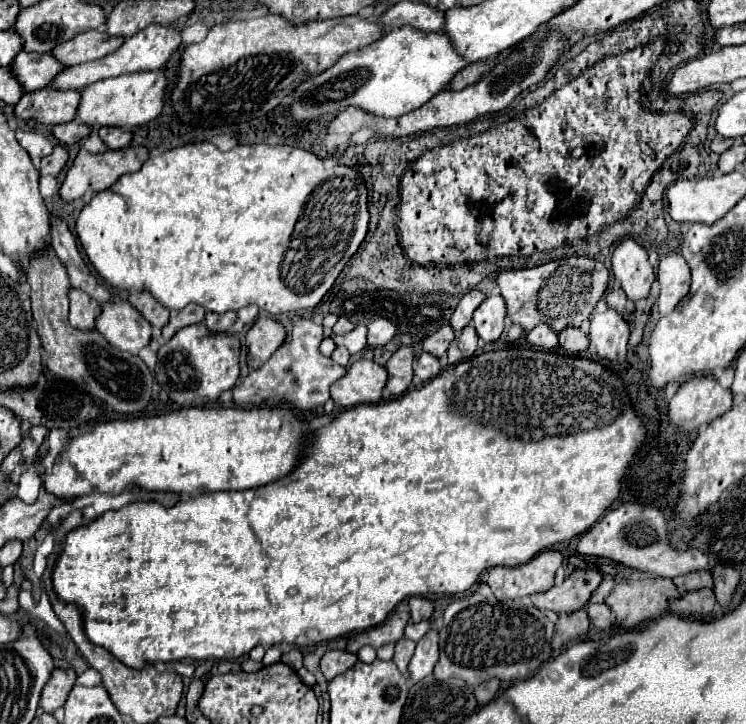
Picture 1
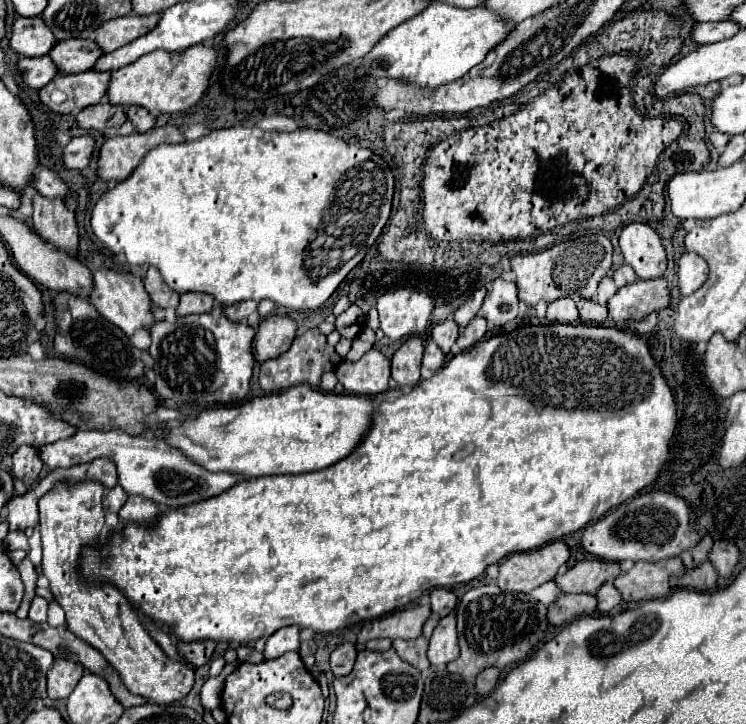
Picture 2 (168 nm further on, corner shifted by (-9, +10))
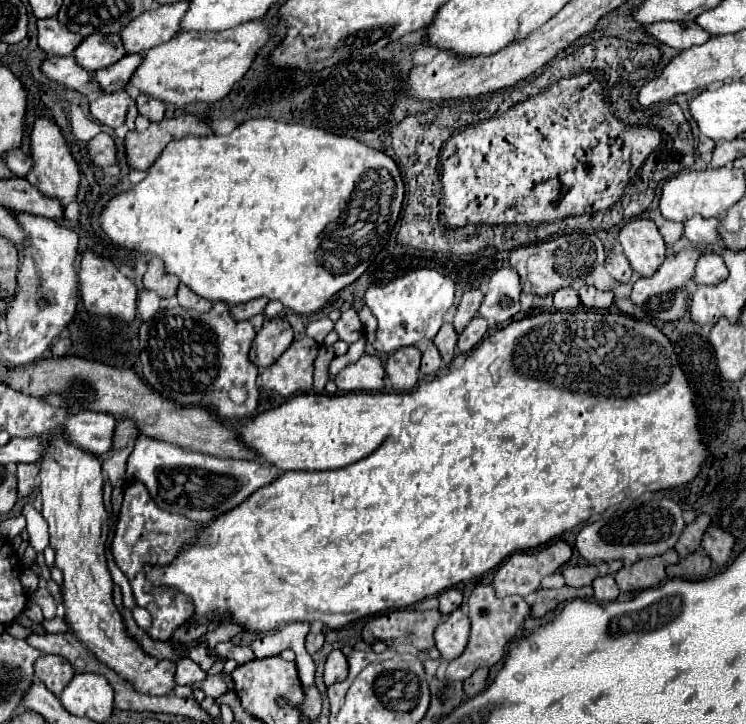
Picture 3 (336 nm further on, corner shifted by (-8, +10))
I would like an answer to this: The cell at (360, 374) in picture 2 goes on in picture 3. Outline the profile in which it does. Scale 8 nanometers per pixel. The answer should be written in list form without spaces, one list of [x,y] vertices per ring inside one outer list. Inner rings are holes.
[[[363,354],[355,364],[347,364],[333,382],[341,392],[381,392],[385,386],[385,368],[375,354]]]

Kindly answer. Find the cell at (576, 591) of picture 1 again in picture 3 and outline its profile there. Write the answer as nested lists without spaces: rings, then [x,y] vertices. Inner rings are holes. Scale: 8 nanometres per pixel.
[[[601,562],[599,566],[567,566],[563,568],[563,576],[567,586],[589,586],[597,576],[609,574],[609,564]]]

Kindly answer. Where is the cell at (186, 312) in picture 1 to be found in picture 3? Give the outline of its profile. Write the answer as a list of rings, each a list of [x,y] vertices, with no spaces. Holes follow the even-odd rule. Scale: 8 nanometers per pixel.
[[[179,284],[177,288],[177,300],[183,308],[191,308],[191,310],[197,310],[197,312],[207,312],[213,304],[201,296],[197,296],[195,292],[191,292],[185,284]]]

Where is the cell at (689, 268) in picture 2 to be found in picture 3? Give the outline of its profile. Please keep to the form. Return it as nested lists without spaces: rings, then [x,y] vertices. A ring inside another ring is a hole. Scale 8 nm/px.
[[[717,252],[703,254],[695,266],[695,282],[697,284],[719,284],[729,276],[725,260]]]

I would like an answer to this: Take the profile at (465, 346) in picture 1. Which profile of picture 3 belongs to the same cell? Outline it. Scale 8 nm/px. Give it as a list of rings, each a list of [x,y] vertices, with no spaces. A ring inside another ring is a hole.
[[[475,316],[459,336],[459,344],[457,344],[459,350],[461,352],[473,350],[483,340],[485,332],[487,332],[487,322],[481,316]]]

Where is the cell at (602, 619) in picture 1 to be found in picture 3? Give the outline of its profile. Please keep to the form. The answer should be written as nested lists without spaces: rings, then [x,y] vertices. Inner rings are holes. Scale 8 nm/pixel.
[[[599,576],[593,580],[593,590],[595,590],[595,600],[599,602],[611,602],[619,596],[619,588],[613,580],[613,576]]]

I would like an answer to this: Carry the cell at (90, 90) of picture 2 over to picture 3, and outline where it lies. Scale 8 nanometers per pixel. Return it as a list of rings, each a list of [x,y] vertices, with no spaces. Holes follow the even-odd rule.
[[[127,54],[123,60],[115,62],[111,68],[103,68],[95,72],[95,80],[99,80],[103,92],[123,90],[141,62],[143,62],[143,54]]]

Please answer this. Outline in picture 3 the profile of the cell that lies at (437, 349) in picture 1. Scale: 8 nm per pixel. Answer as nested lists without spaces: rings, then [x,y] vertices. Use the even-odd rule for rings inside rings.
[[[443,324],[443,328],[437,332],[433,344],[437,346],[437,350],[441,352],[441,358],[445,364],[449,364],[453,360],[453,350],[457,346],[457,332],[451,324]]]

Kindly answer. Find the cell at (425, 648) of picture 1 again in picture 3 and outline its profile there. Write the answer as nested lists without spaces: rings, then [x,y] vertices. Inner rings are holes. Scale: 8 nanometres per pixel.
[[[461,608],[451,612],[451,616],[439,624],[439,628],[435,630],[435,642],[443,660],[453,660],[463,654],[469,640],[469,630],[469,616]]]

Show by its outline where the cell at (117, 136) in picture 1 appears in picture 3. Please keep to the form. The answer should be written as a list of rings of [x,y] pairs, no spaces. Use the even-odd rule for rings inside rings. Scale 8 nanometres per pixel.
[[[139,94],[135,102],[137,102],[139,112],[143,116],[147,116],[151,122],[163,120],[163,114],[165,114],[165,102],[163,100],[157,100],[157,98],[147,96],[147,94]]]

